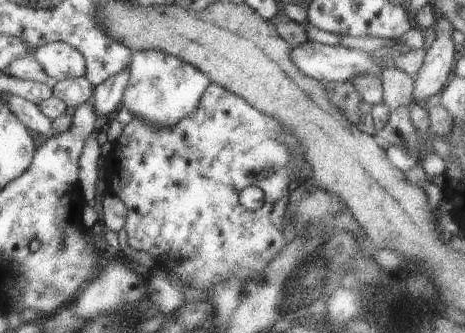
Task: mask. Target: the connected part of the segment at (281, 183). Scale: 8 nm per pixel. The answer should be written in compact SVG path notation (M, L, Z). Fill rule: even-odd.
M211 82L203 92L197 107L187 117L181 118L170 128L154 128L150 121L141 118L133 118L131 122L124 125L121 136L113 141L104 153L107 191L120 197L125 204L127 217L124 229L128 235L129 246L137 251L145 251L145 253L157 257L159 261L167 261L169 257L173 257L175 261L183 261L183 259L193 261L193 259L199 257L199 261L201 261L201 257L203 257L201 267L197 267L197 265L195 267L169 267L167 271L171 271L171 277L174 280L181 279L183 283L193 286L195 289L208 290L217 284L223 284L225 280L233 279L229 277L231 271L227 273L225 269L233 269L235 279L239 277L239 273L235 269L239 269L239 271L264 269L274 257L278 256L281 248L287 243L287 235L283 230L283 219L293 186L292 181L297 178L297 183L302 183L298 188L299 190L305 190L311 186L313 168L304 157L304 151L305 148L302 147L299 140L278 119L257 111L242 97L235 95L219 84Z

